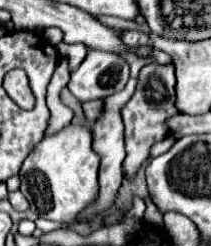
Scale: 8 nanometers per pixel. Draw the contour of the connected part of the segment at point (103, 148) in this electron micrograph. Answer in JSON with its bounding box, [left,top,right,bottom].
[80,78,137,222]

